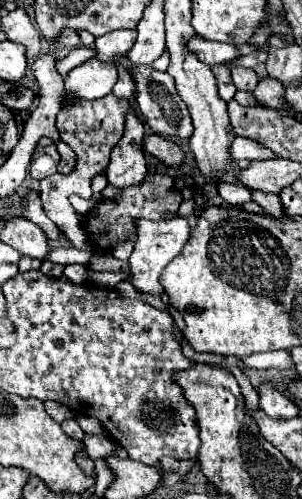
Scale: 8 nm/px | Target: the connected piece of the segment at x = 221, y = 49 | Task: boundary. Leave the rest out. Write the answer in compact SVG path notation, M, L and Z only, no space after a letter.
M193 37L189 41L189 47L193 47L193 51L197 51L197 57L211 67L213 65L229 65L233 59L241 57L241 53L235 45L209 43L207 39L201 39L201 37Z

